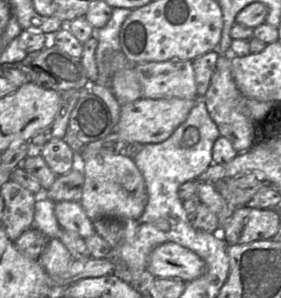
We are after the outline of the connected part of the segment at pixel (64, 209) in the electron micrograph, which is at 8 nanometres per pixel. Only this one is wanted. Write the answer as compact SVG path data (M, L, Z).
M60 201L55 205L55 216L62 229L75 232L86 239L95 234L93 221L79 201Z

